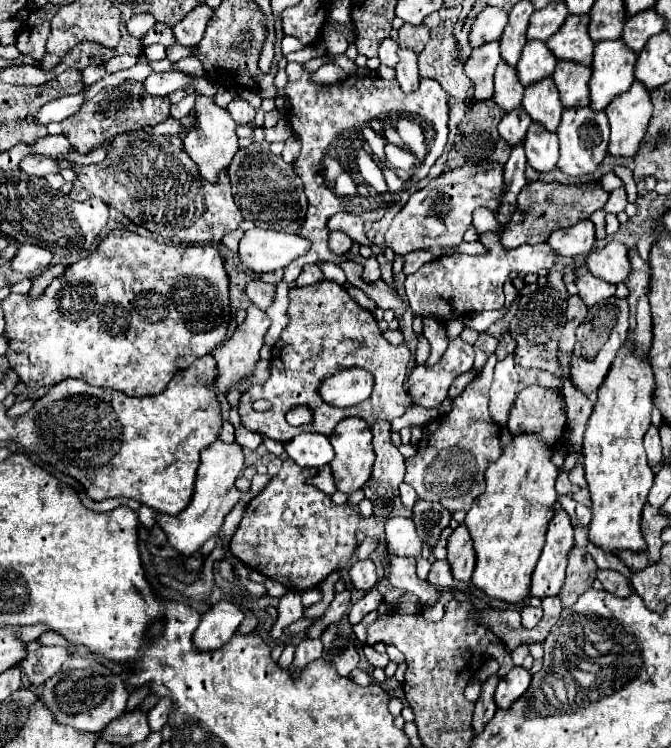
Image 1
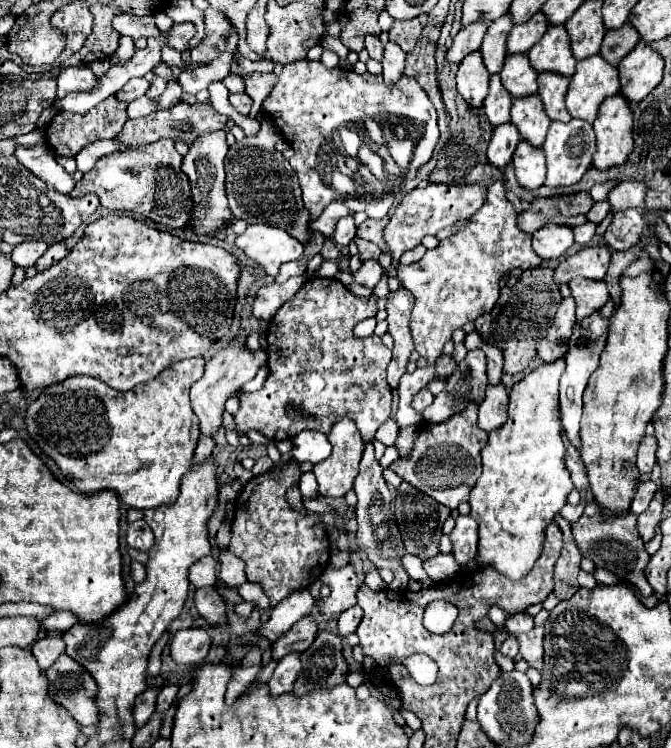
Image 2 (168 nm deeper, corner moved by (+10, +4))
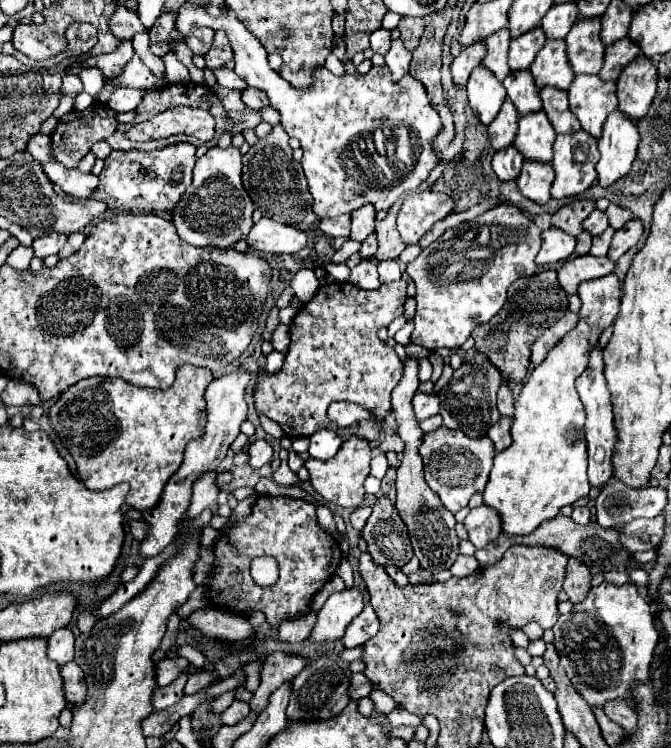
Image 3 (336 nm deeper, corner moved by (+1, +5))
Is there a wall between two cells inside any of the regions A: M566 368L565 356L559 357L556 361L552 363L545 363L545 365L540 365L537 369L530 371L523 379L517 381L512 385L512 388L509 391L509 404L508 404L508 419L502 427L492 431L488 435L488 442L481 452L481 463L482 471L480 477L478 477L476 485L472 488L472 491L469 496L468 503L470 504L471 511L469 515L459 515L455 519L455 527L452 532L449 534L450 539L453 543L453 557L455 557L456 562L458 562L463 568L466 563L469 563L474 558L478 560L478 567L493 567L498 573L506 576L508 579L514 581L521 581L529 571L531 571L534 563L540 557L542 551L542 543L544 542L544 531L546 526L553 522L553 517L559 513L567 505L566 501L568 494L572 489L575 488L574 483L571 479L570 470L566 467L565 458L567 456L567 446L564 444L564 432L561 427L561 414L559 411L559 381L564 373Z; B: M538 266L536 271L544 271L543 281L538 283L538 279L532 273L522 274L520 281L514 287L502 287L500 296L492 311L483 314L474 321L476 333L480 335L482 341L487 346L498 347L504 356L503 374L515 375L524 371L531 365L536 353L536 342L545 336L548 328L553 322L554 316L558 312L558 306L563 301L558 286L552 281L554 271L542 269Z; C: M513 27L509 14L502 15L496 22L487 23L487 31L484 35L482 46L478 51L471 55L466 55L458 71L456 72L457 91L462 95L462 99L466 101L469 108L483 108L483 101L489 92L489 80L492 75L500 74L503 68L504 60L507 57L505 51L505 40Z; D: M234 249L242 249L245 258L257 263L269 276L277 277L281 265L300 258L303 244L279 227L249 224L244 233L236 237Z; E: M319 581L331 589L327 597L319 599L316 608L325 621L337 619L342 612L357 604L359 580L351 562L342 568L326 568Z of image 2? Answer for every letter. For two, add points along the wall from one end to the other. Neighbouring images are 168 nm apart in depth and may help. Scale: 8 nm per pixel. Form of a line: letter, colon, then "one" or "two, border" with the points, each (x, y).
A: two, border (469, 515), (477, 525), (477, 557)
B: one
C: two, border (479, 49), (481, 61), (491, 75)
D: one
E: one

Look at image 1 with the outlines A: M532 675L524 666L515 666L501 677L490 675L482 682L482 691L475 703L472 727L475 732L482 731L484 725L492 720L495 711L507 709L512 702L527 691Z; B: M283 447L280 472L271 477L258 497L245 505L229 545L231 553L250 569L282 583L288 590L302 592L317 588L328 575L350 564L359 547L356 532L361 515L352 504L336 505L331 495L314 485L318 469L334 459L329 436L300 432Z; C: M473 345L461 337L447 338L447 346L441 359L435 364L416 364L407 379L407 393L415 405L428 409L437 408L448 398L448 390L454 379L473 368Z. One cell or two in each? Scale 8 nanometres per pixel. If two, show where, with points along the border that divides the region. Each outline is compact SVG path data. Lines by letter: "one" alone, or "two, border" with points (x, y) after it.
A: two, border (500, 677), (493, 693), (493, 701), (498, 708)
B: two, border (284, 457), (288, 456), (300, 466), (317, 469)
C: one

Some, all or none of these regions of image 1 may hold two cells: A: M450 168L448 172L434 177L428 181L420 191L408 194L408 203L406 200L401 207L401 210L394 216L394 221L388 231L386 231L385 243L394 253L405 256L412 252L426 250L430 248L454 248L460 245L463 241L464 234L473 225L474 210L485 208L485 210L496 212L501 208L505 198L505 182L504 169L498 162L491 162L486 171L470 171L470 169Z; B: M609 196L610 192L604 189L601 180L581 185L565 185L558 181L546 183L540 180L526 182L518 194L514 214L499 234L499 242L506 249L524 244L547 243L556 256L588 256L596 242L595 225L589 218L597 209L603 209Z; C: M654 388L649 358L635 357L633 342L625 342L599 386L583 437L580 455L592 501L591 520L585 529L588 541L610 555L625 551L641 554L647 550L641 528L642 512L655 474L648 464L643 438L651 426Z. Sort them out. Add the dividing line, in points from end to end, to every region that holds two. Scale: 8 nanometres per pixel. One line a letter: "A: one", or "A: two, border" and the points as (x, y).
A: one
B: two, border (588, 219), (578, 220), (573, 224), (558, 228), (549, 236), (546, 242)
C: one

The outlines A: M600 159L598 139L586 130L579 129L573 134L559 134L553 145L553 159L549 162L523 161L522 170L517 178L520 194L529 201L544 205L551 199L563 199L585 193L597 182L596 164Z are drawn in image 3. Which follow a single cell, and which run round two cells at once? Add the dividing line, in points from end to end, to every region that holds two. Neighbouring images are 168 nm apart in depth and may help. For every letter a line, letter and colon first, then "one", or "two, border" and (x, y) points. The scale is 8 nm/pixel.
A: two, border (550, 163), (553, 168), (553, 180), (549, 190), (552, 198)

